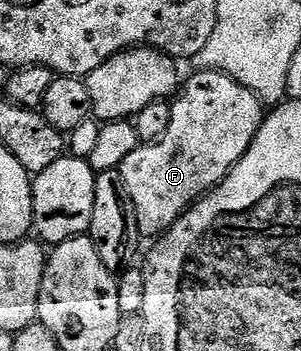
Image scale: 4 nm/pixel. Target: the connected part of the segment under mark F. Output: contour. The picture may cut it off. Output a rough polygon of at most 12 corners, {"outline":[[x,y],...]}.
{"outline":[[198,69],[120,168],[143,240],[248,153],[262,100]]}

